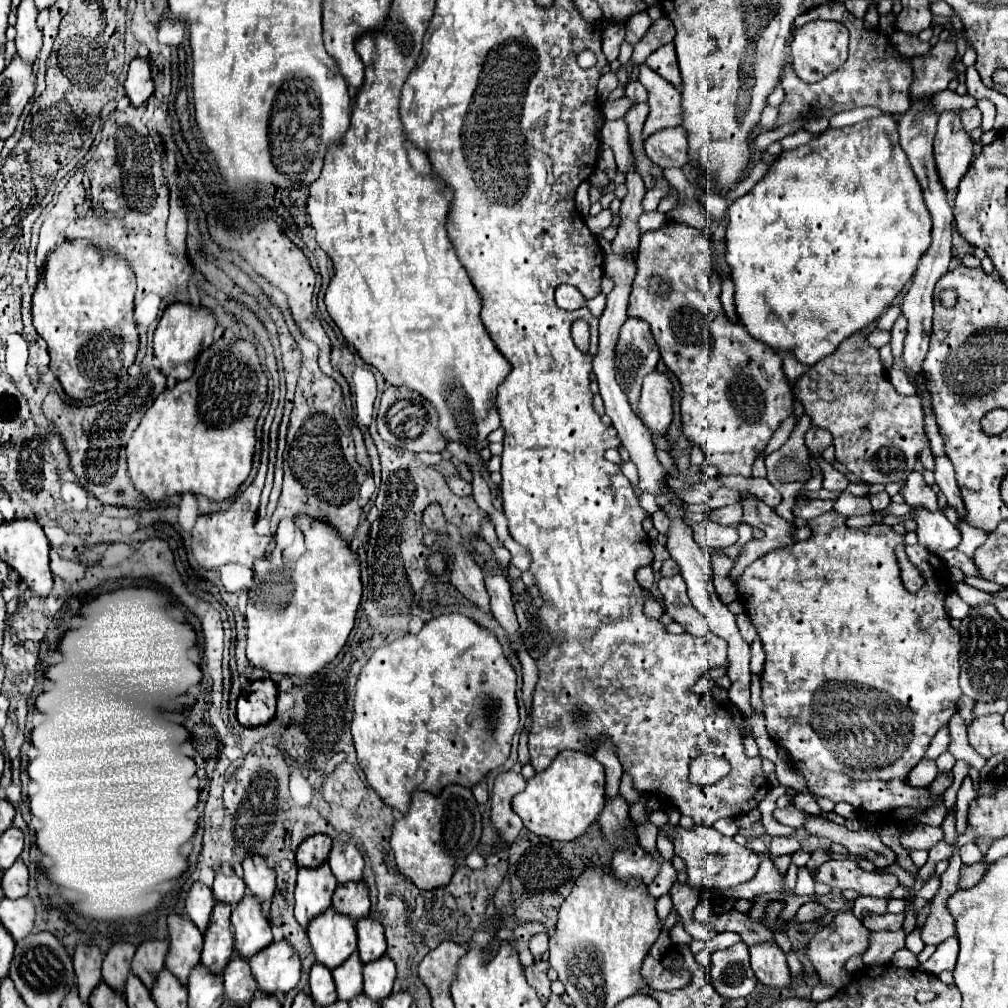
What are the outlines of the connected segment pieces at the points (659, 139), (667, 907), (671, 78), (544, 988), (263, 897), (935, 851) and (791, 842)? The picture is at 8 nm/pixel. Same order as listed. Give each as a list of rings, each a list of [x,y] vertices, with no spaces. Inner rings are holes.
[[[684,128],[660,130],[644,142],[644,148],[646,156],[660,168],[682,168],[688,164],[688,136],[684,136]]]
[[[664,894],[664,896],[660,896],[660,898],[658,898],[656,910],[658,910],[658,916],[660,916],[662,924],[664,924],[666,916],[668,916],[668,914],[670,914],[670,910],[672,910],[672,898],[670,898],[670,894]]]
[[[664,44],[656,52],[652,52],[646,60],[646,64],[658,72],[664,80],[668,80],[672,86],[680,88],[680,70],[676,64],[676,50],[674,44]]]
[[[540,960],[540,962],[534,962],[532,966],[528,966],[528,968],[524,968],[524,974],[526,974],[526,980],[528,980],[528,984],[538,992],[538,998],[540,998],[540,1002],[542,1004],[546,1004],[548,1002],[548,998],[550,998],[550,980],[548,980],[548,976],[546,976],[546,970],[550,968],[550,964],[548,964],[548,960]]]
[[[254,854],[244,860],[244,882],[250,894],[254,894],[260,902],[268,902],[272,900],[272,894],[274,894],[276,872],[268,868],[262,856]]]
[[[940,842],[940,844],[936,844],[934,848],[930,848],[928,850],[928,864],[926,866],[934,866],[936,862],[940,862],[940,860],[948,860],[950,856],[952,856],[952,848],[950,848],[950,844],[946,844],[946,842]]]
[[[774,836],[772,842],[770,842],[770,848],[768,848],[770,860],[774,860],[778,856],[784,856],[784,854],[792,854],[796,850],[800,850],[800,842],[796,838],[792,838],[792,836],[788,836],[788,838]]]

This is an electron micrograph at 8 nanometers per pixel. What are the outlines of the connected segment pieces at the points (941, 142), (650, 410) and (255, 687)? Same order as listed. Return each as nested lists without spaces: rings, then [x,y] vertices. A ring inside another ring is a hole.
[[[944,110],[938,120],[938,132],[934,140],[934,158],[938,174],[948,192],[952,192],[962,180],[972,162],[974,142],[960,122],[960,110]]]
[[[654,370],[644,378],[638,408],[644,426],[652,434],[662,436],[668,430],[672,422],[672,394],[674,384],[666,374]]]
[[[272,680],[248,684],[238,698],[238,720],[244,726],[268,724],[276,714],[278,686]]]

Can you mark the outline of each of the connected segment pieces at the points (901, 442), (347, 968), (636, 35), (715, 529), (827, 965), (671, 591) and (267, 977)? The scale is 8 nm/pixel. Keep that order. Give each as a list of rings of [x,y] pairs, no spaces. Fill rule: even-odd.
[[[856,332],[816,368],[810,368],[794,388],[806,414],[834,436],[836,460],[866,484],[906,480],[914,470],[918,452],[928,446],[924,412],[916,396],[900,396],[888,380],[878,350],[866,342],[866,332]]]
[[[358,950],[348,960],[344,960],[340,968],[334,968],[332,976],[334,976],[340,1000],[348,1002],[356,994],[360,994],[362,992],[362,964],[360,964]]]
[[[646,12],[634,14],[634,16],[626,22],[626,40],[628,40],[630,44],[636,44],[636,42],[646,34],[646,30],[650,28],[650,24],[652,24],[652,20],[650,20],[650,16],[648,16]]]
[[[708,522],[706,526],[708,526],[708,530],[706,530],[708,534],[706,536],[710,536],[710,544],[714,548],[728,548],[738,542],[736,528],[722,526],[722,524],[716,524],[716,522]]]
[[[852,910],[836,914],[832,924],[818,930],[816,936],[812,936],[812,940],[806,948],[806,956],[808,956],[810,964],[816,968],[816,972],[820,974],[820,980],[824,980],[828,984],[834,984],[836,988],[840,988],[844,982],[848,982],[848,974],[844,974],[844,962],[852,956],[858,956],[858,954],[866,952],[868,934],[870,934],[870,930],[860,924],[860,920],[856,918],[856,914]]]
[[[680,574],[672,578],[660,578],[658,588],[664,596],[664,610],[674,622],[678,622],[686,632],[694,636],[708,634],[708,622],[704,620],[704,616],[700,616],[700,612],[696,612],[696,608],[688,600],[686,584]]]
[[[272,942],[250,960],[252,974],[264,994],[286,994],[300,980],[300,958],[286,942]]]

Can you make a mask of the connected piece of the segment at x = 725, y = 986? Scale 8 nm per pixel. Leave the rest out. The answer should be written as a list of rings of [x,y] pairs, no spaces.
[[[744,942],[712,954],[708,982],[724,998],[746,998],[758,988],[756,976],[750,974],[750,954]]]

